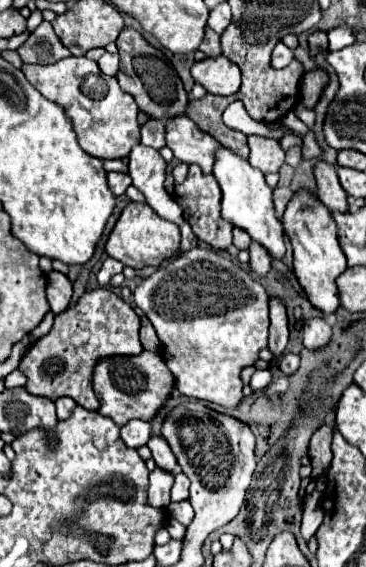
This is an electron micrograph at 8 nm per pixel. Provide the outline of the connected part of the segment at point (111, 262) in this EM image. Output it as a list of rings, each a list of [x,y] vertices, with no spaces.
[[[108,257],[108,259],[104,261],[104,265],[100,267],[100,271],[98,271],[98,283],[100,283],[100,285],[108,285],[110,277],[112,277],[114,273],[120,273],[122,267],[124,267],[124,265],[122,265],[118,259]]]

